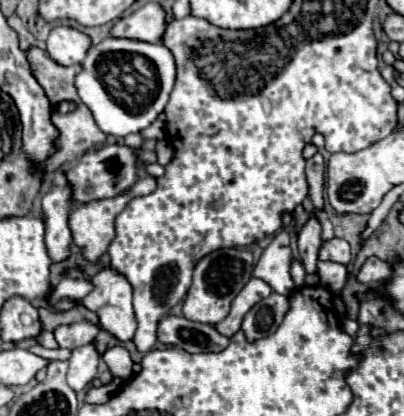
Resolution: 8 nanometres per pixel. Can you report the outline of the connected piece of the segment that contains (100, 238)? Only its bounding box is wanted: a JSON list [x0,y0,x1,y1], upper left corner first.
[69,176,155,262]

